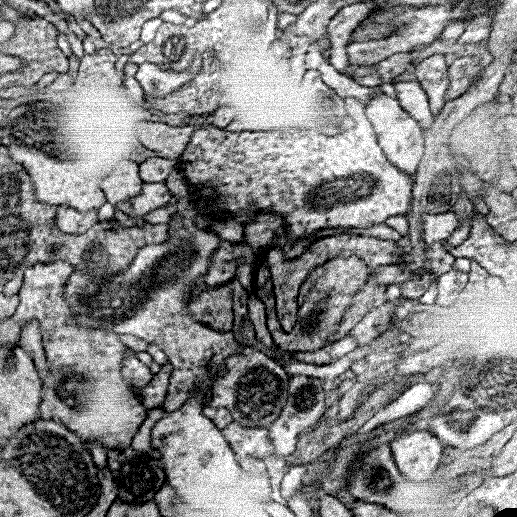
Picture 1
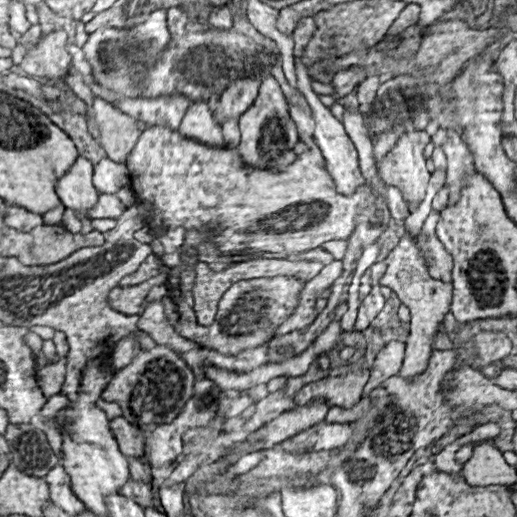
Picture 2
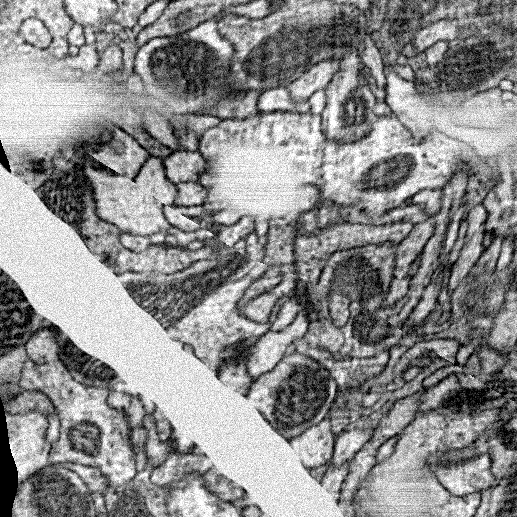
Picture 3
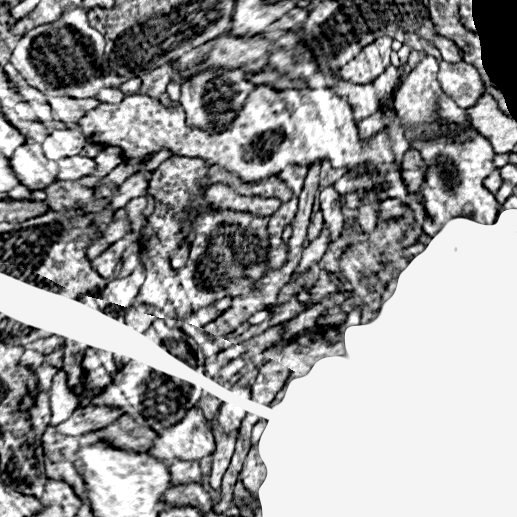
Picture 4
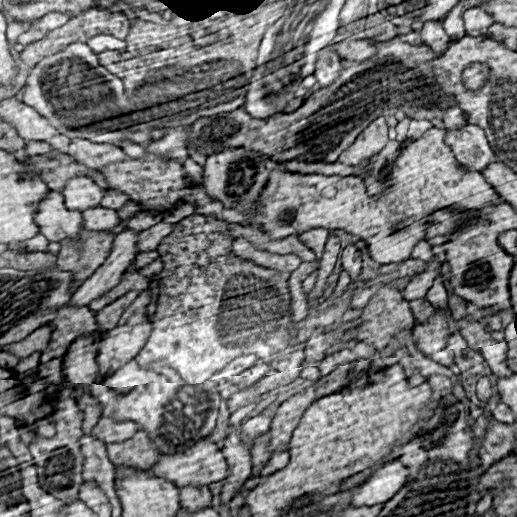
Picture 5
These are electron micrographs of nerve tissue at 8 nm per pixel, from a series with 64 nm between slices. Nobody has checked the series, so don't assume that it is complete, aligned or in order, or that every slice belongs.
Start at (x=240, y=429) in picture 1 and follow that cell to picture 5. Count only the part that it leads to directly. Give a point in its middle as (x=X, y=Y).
(x=141, y=452)

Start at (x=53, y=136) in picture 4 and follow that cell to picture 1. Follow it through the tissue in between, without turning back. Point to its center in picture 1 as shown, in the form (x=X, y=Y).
(x=154, y=169)

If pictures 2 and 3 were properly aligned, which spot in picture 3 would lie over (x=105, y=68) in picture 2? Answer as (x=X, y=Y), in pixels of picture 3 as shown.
(x=161, y=80)

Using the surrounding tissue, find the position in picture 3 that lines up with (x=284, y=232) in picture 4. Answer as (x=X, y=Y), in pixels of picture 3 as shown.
(x=418, y=255)

